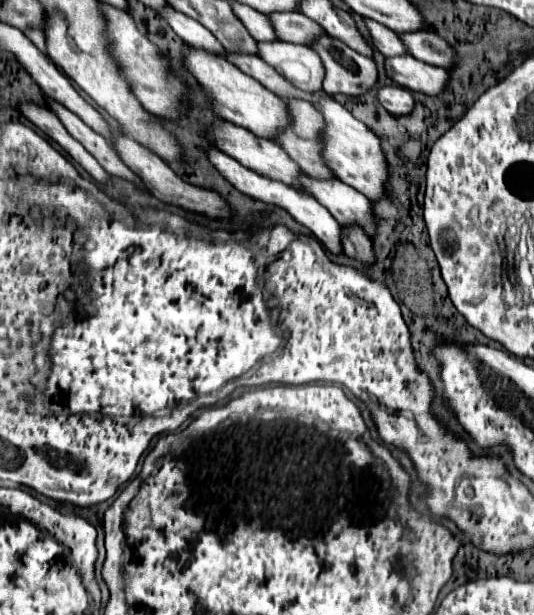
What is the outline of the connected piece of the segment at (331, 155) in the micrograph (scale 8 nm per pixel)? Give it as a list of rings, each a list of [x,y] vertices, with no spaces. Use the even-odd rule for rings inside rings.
[[[318,91],[320,95],[320,113],[326,119],[326,129],[324,129],[324,161],[326,165],[334,171],[334,175],[354,187],[356,191],[360,191],[362,195],[366,195],[370,201],[380,201],[386,193],[386,183],[388,183],[388,163],[380,145],[380,137],[366,127],[362,121],[358,121],[356,117],[350,115],[350,111],[340,105],[338,101],[334,101],[330,95],[326,95],[324,91]]]

